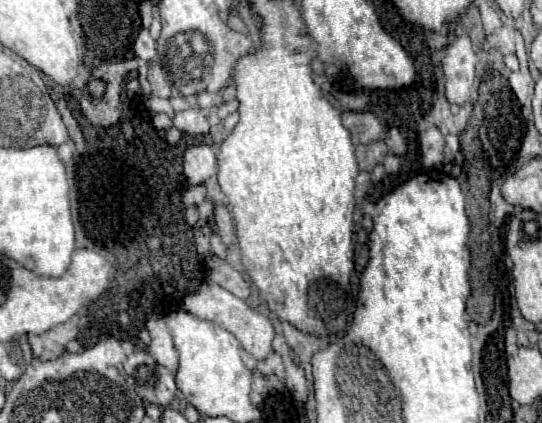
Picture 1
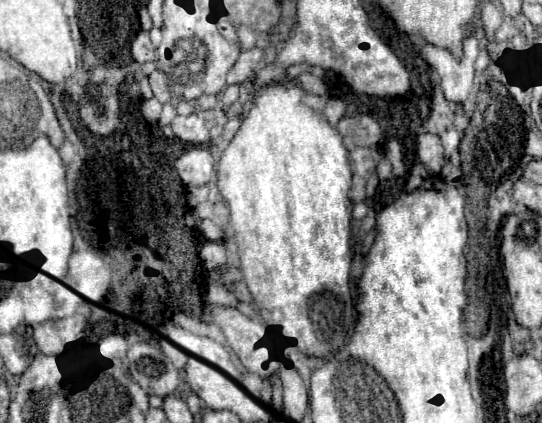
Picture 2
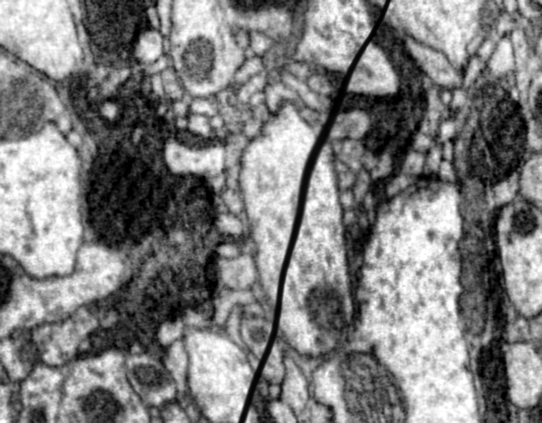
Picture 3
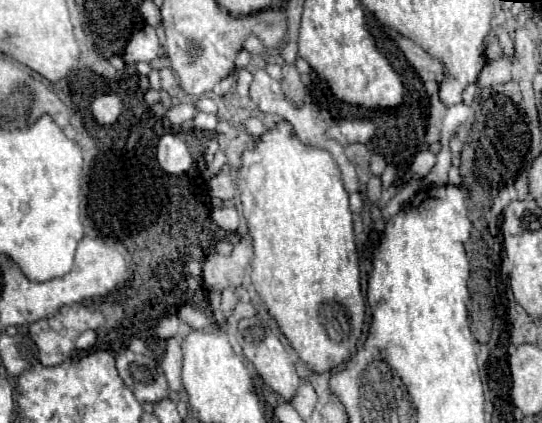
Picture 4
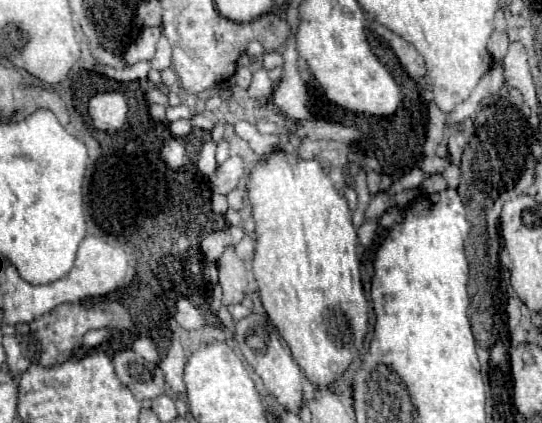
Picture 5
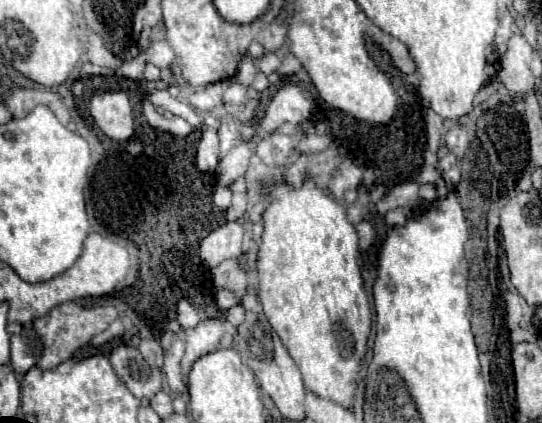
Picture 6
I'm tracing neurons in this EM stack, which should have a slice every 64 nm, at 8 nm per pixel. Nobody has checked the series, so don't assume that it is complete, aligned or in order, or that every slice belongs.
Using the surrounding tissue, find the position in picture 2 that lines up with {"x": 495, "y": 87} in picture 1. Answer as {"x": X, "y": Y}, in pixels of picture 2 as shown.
{"x": 494, "y": 89}

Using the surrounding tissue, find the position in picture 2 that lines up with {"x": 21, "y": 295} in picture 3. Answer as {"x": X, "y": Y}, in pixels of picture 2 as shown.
{"x": 22, "y": 288}

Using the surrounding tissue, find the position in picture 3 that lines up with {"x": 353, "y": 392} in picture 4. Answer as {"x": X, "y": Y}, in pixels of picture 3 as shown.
{"x": 346, "y": 389}

